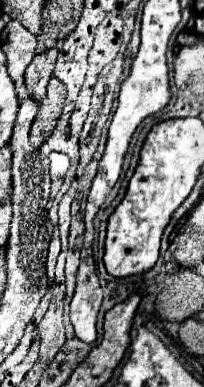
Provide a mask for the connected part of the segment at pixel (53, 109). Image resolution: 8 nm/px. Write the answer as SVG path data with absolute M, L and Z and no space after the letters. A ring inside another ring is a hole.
M53 77L47 85L47 97L45 101L41 101L39 113L31 125L31 145L35 149L39 149L47 141L47 137L53 133L65 105L65 95L67 95L65 85Z

